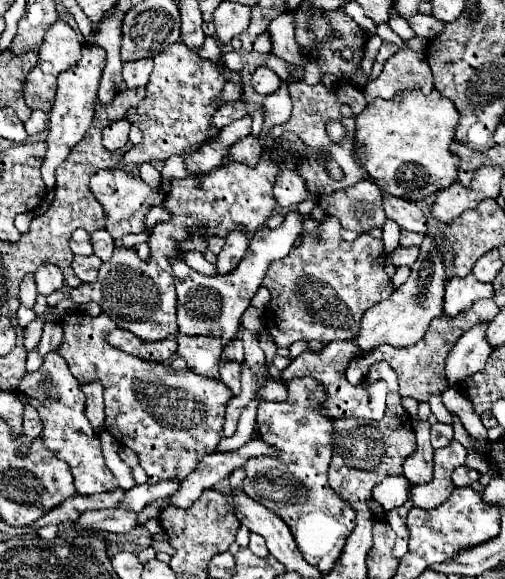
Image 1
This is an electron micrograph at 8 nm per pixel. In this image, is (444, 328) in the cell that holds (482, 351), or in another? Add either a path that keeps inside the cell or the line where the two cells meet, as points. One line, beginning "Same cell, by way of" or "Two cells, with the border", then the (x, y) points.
Two cells, with the border (449, 386), (445, 378), (446, 357), (448, 357), (448, 353), (452, 350), (453, 344), (456, 344), (456, 341), (470, 327), (477, 324)

